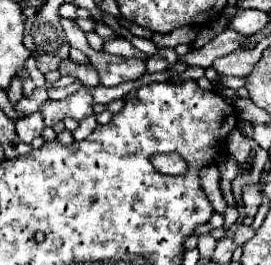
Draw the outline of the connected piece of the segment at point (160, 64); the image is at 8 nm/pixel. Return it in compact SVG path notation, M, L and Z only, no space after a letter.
M160 55L150 56L146 62L146 72L147 73L155 73L161 72L167 69L168 62L167 60Z

